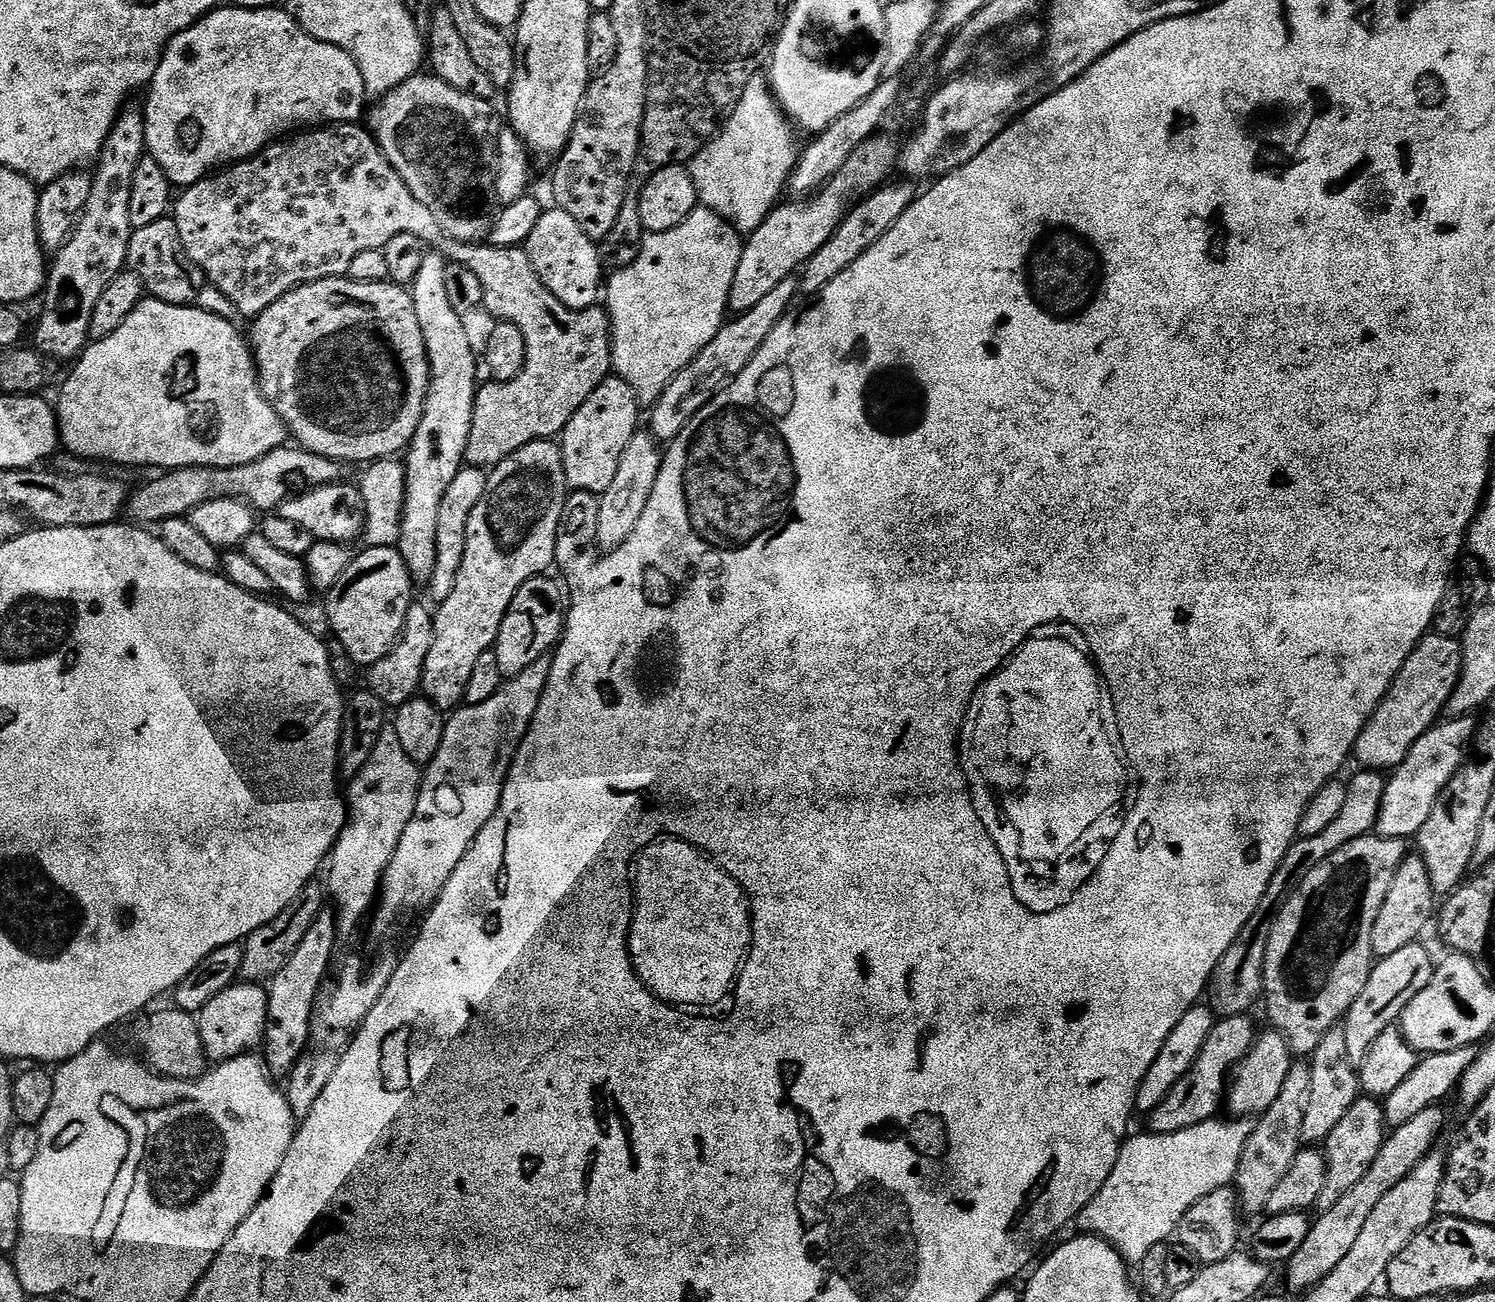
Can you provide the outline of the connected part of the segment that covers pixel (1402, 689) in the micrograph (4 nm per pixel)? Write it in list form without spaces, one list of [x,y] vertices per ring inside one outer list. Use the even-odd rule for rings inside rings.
[[[1429,634],[1420,641],[1410,658],[1406,658],[1402,670],[1398,670],[1390,690],[1366,722],[1362,734],[1358,734],[1354,760],[1360,763],[1361,769],[1384,774],[1403,762],[1414,742],[1441,719],[1460,677],[1461,666],[1460,640]]]

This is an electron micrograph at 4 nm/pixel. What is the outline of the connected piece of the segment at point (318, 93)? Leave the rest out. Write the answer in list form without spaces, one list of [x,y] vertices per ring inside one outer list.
[[[218,6],[213,12],[208,12],[198,22],[194,22],[194,26],[182,30],[182,34],[178,34],[168,43],[168,49],[165,50],[164,56],[160,60],[158,70],[146,89],[146,95],[148,95],[148,101],[142,104],[144,125],[146,126],[146,152],[147,155],[154,158],[154,162],[158,162],[158,166],[162,166],[166,178],[173,186],[196,184],[205,176],[215,173],[233,162],[249,160],[251,156],[258,155],[269,144],[287,137],[297,130],[311,130],[317,126],[329,124],[354,124],[366,112],[366,104],[364,108],[366,93],[362,82],[362,70],[358,70],[354,58],[350,58],[350,54],[346,54],[346,50],[342,50],[338,46],[330,46],[305,32],[299,22],[292,17],[291,12],[280,6],[274,8],[238,8],[235,6],[224,8],[224,6]]]

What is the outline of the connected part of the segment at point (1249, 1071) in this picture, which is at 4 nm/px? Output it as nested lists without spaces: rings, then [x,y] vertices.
[[[1275,1030],[1261,1031],[1257,1035],[1252,1049],[1243,1056],[1230,1073],[1230,1079],[1226,1085],[1226,1108],[1236,1118],[1259,1118],[1263,1116],[1274,1101],[1278,1099],[1278,1093],[1282,1090],[1286,1078],[1290,1074],[1294,1057],[1288,1049],[1288,1039],[1281,1032]]]

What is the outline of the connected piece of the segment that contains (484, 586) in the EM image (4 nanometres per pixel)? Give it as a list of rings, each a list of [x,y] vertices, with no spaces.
[[[552,440],[530,442],[488,472],[486,490],[482,498],[478,498],[478,506],[474,506],[470,522],[466,522],[466,554],[462,554],[462,567],[458,569],[458,578],[454,578],[454,590],[450,590],[450,598],[439,601],[435,609],[434,642],[422,670],[420,686],[423,699],[441,712],[451,713],[464,704],[466,682],[470,682],[478,657],[495,645],[502,618],[506,618],[506,610],[510,610],[514,594],[518,594],[527,580],[545,575],[549,571],[547,568],[555,565],[556,535],[569,495],[560,445]]]

